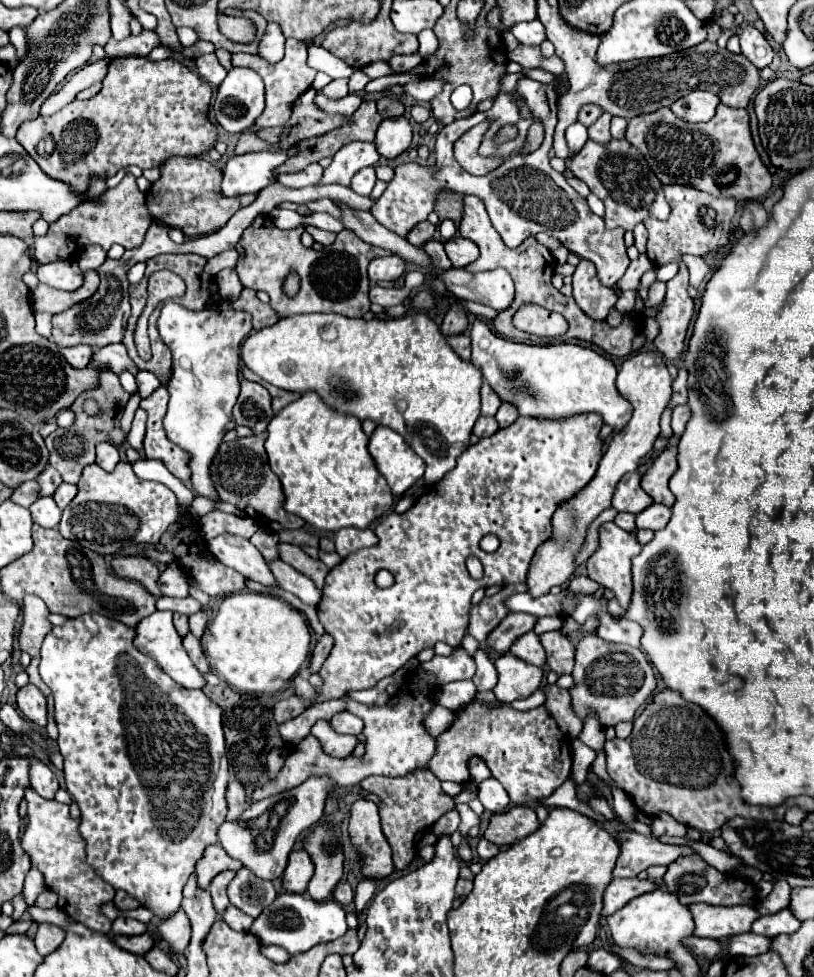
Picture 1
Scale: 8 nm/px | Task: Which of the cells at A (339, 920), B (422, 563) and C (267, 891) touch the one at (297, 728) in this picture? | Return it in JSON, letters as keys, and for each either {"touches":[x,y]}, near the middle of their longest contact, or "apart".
{"A":"apart","B":{"touches":[325,701]},"C":"apart"}

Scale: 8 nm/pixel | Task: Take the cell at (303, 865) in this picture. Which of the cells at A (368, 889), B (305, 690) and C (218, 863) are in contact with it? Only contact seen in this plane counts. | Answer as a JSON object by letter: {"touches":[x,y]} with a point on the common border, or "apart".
{"A":"apart","B":"apart","C":"apart"}

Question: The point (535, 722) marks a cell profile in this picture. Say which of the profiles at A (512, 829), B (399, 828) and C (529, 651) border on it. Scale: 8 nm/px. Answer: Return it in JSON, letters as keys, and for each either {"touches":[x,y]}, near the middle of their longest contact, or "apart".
{"A":{"touches":[521,804]},"B":{"touches":[434,774]},"C":"apart"}

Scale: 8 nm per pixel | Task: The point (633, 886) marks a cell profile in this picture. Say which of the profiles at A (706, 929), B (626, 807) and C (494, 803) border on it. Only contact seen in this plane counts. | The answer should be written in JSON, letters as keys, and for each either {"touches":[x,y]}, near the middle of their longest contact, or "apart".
{"A":"apart","B":"apart","C":"apart"}

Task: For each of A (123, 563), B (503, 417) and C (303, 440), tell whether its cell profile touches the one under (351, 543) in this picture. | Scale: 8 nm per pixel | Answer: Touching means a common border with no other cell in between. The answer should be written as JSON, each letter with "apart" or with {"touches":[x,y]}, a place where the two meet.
{"A":"apart","B":"apart","C":{"touches":[352,526]}}

